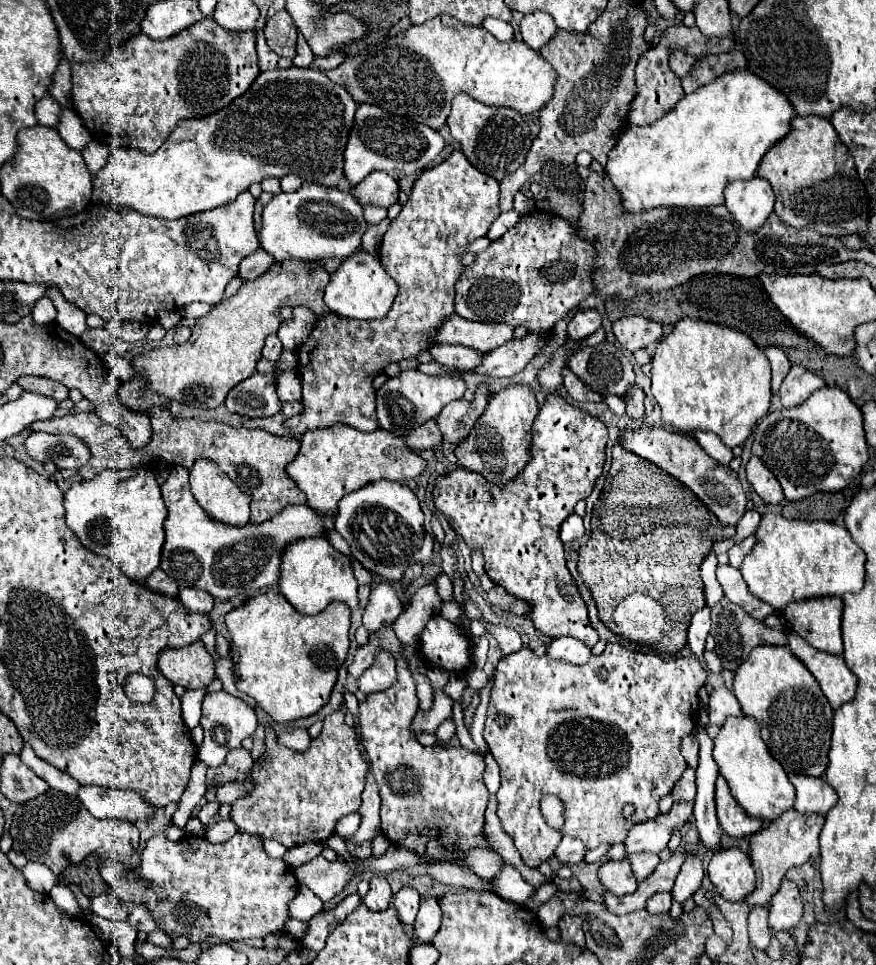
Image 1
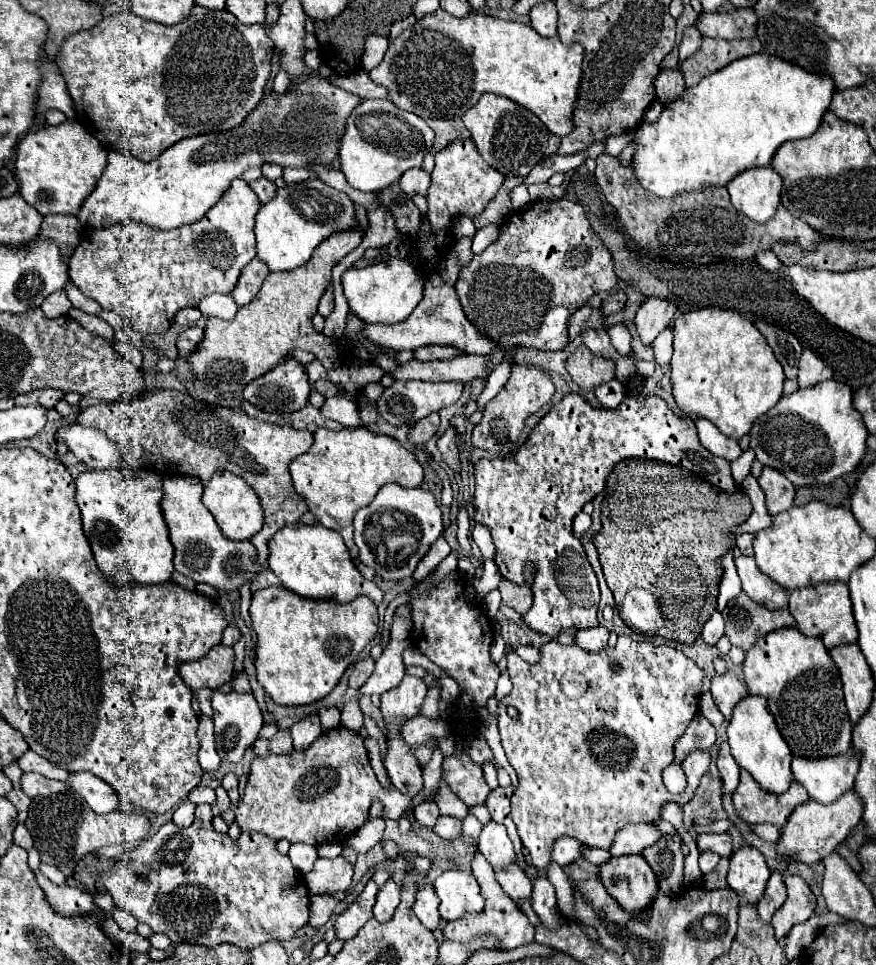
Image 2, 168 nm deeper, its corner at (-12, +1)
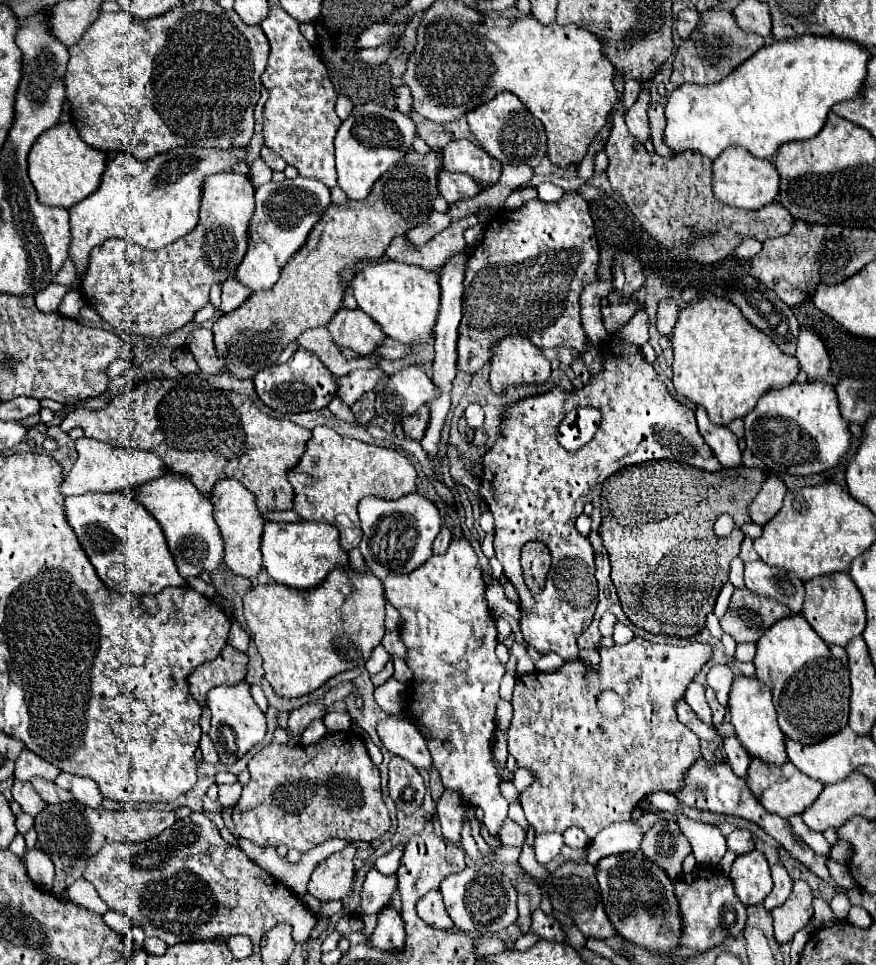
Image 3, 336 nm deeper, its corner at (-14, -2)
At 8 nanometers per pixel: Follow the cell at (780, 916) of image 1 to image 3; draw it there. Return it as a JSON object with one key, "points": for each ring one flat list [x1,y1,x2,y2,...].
{"points":[[794,881,794,889,788,897,788,901,782,907,776,907,772,911,774,917,774,937,776,941,788,943,792,941,794,933,806,927,814,915,812,911,812,891,806,881]]}

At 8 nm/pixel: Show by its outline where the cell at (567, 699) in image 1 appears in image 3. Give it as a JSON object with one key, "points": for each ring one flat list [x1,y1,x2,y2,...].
{"points":[[634,637,626,645,614,645,610,649,600,649,600,663,598,663,596,669,590,667,582,659,572,659,572,661,566,661,562,667,558,667,552,673,536,673,534,671,534,673,528,673,528,675,520,675,516,679,514,697,512,697,514,717,512,717,512,723,510,723,510,729,508,729,508,751,516,759,516,765,520,769,528,769,534,775,534,783,528,785,520,793,520,805,526,813,528,823,534,827,534,831,536,833,564,833,568,827,580,827,588,835,588,839,594,839,598,835,598,831,610,827,612,823,630,821,632,811,648,795,658,793,658,791,674,795,674,793,682,791,684,777,686,777,688,769,696,761,702,759,702,751,700,751,698,737,678,721,676,703,684,697,686,687,694,681,694,677,700,673,702,665,710,657,712,657,710,647,702,645,702,643,692,643,692,645,686,645,686,647,678,647,678,645,656,645,656,643,650,643,646,639]]}

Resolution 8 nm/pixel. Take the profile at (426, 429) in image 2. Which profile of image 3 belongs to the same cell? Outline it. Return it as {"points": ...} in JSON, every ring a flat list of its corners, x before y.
{"points":[[424,405,422,409,418,409,418,413,414,413,414,417,408,417,406,421,402,421,402,429,404,429,406,437,410,437,414,441,422,441,428,421,430,421,430,409]]}

